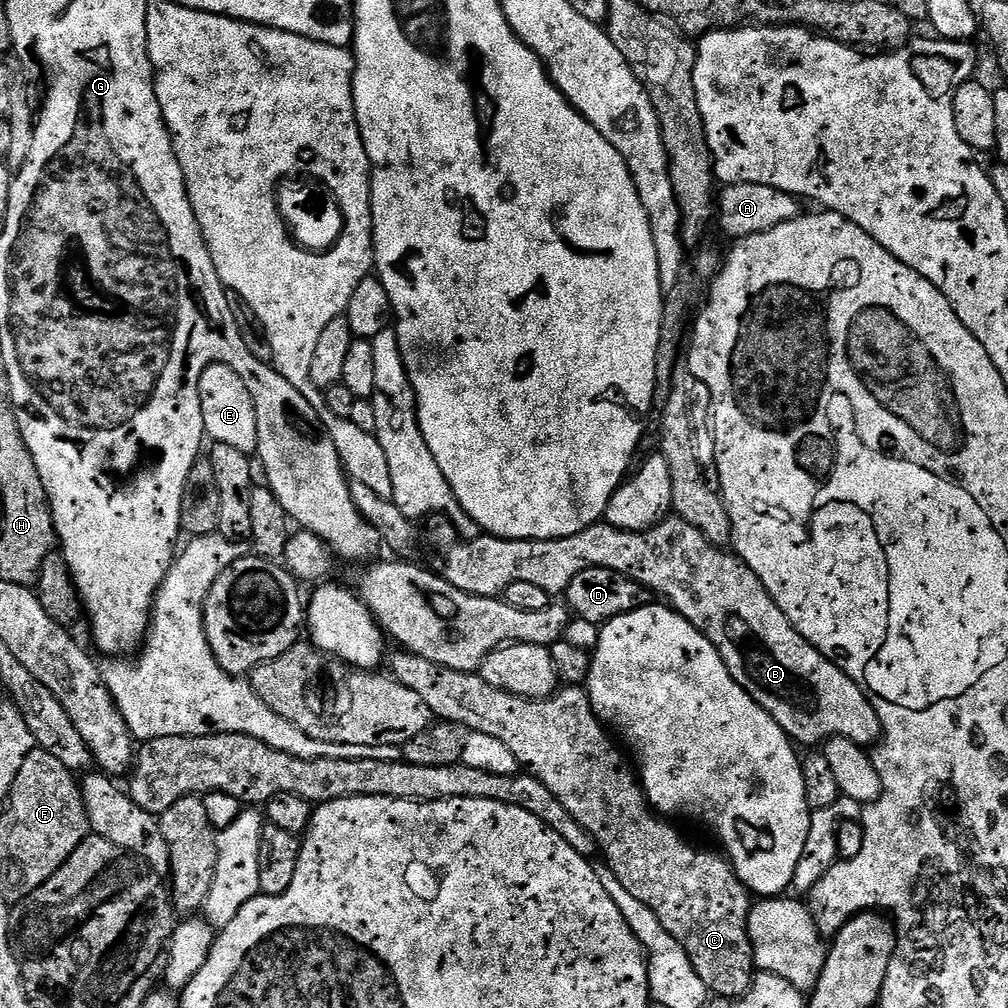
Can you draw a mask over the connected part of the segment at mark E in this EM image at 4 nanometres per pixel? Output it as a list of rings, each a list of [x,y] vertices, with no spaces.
[[[212,364],[204,371],[202,378],[198,382],[198,394],[202,398],[202,422],[204,423],[207,439],[218,444],[234,446],[234,450],[242,450],[249,454],[255,453],[255,448],[257,451],[262,440],[262,428],[258,423],[256,407],[250,398],[247,380],[238,378],[238,374],[234,374],[234,370],[230,370],[230,366]]]

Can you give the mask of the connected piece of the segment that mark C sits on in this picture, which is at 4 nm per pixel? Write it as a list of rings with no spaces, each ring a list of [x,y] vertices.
[[[396,650],[396,653],[391,653],[390,664],[392,660],[391,675],[402,685],[410,690],[414,690],[414,694],[419,694],[422,702],[426,702],[426,706],[430,706],[433,717],[437,721],[447,722],[449,724],[460,724],[467,728],[469,733],[477,732],[478,734],[490,735],[492,738],[498,739],[516,759],[517,765],[527,775],[533,776],[542,782],[542,786],[546,786],[546,790],[550,790],[553,801],[558,805],[561,804],[565,808],[567,819],[578,822],[578,826],[582,826],[582,830],[586,830],[586,834],[590,834],[590,838],[596,843],[599,855],[604,855],[604,860],[608,863],[608,868],[612,871],[611,879],[621,884],[627,893],[632,894],[634,898],[654,912],[666,933],[674,938],[678,945],[682,946],[682,950],[689,956],[690,962],[693,964],[694,970],[697,971],[699,978],[708,988],[709,993],[713,997],[716,996],[732,996],[731,998],[739,998],[746,994],[746,990],[752,985],[752,977],[754,975],[754,965],[752,963],[752,951],[748,945],[748,915],[754,903],[753,897],[748,891],[748,887],[736,877],[736,871],[732,869],[732,865],[719,851],[711,852],[708,848],[695,848],[678,829],[675,828],[675,823],[669,822],[667,819],[661,818],[657,813],[653,812],[648,799],[644,797],[644,790],[640,786],[637,773],[628,769],[628,764],[624,761],[622,753],[616,749],[616,744],[611,740],[609,729],[601,724],[600,719],[596,716],[596,711],[592,708],[592,703],[588,697],[587,691],[580,686],[564,686],[552,693],[551,696],[542,698],[541,700],[527,700],[521,696],[510,694],[506,690],[498,690],[498,686],[490,686],[490,682],[486,682],[476,672],[459,672],[458,670],[450,670],[446,666],[438,666],[438,662],[430,662],[426,658],[422,658],[418,654],[407,650]]]

